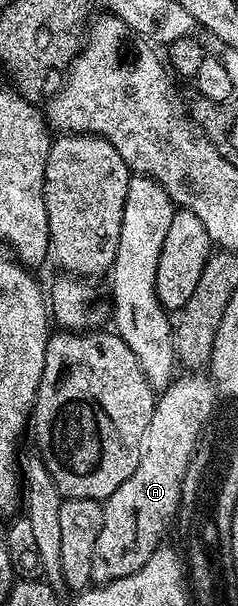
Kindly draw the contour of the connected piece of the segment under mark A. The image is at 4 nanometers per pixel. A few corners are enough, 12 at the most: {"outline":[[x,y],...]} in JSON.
{"outline":[[203,372],[157,396],[134,475],[103,502],[98,573],[133,577],[177,520],[218,400]]}

